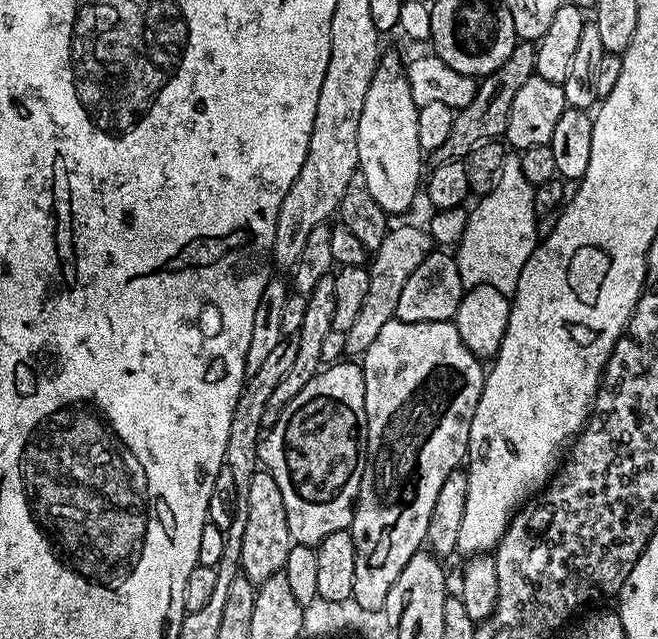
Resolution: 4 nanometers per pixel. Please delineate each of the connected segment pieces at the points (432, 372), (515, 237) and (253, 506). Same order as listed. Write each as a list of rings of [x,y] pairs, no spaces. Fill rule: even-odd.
[[[392,319],[382,326],[378,338],[370,342],[370,346],[364,351],[362,367],[364,381],[366,382],[366,418],[368,419],[368,461],[364,467],[364,477],[360,487],[360,497],[356,499],[356,513],[352,519],[350,529],[356,547],[354,558],[354,590],[352,598],[365,610],[378,611],[383,609],[386,602],[386,594],[390,594],[390,586],[402,574],[406,562],[414,558],[416,552],[421,551],[422,545],[428,539],[428,527],[430,526],[430,514],[434,514],[434,502],[438,499],[438,492],[442,490],[442,484],[446,478],[450,478],[452,472],[457,471],[465,463],[468,455],[468,439],[470,438],[470,422],[474,418],[474,410],[478,406],[478,398],[482,398],[486,368],[481,357],[475,356],[462,342],[462,334],[458,334],[458,326],[452,320],[439,320],[438,322],[402,322]]]
[[[505,155],[499,182],[494,190],[479,197],[478,203],[480,205],[468,213],[468,225],[454,252],[458,274],[465,289],[489,284],[502,293],[515,293],[518,278],[538,243],[534,185],[526,182],[519,155]]]
[[[257,469],[250,480],[247,495],[247,524],[243,528],[240,568],[243,575],[255,584],[261,584],[276,572],[283,571],[286,558],[293,546],[293,538],[286,521],[282,492],[267,469]]]

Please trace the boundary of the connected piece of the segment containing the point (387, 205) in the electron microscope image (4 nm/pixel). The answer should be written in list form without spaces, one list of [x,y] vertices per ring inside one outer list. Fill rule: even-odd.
[[[381,55],[376,66],[376,73],[370,82],[370,90],[366,90],[366,102],[362,102],[362,118],[358,118],[358,172],[366,178],[366,190],[374,194],[374,202],[382,206],[389,214],[404,212],[416,200],[416,191],[422,188],[422,172],[420,176],[420,143],[418,142],[418,114],[414,98],[410,94],[410,86],[405,65],[400,64],[396,56]]]

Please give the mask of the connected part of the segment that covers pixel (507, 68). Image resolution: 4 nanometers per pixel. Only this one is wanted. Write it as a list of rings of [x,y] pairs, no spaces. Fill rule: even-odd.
[[[532,42],[517,43],[515,50],[494,70],[489,76],[479,81],[476,96],[470,106],[459,109],[454,118],[454,126],[450,126],[450,138],[438,146],[434,153],[436,164],[450,162],[451,160],[467,161],[468,155],[480,144],[490,144],[499,141],[504,135],[508,119],[510,118],[510,105],[518,95],[518,89],[525,84],[536,71],[536,44]]]

